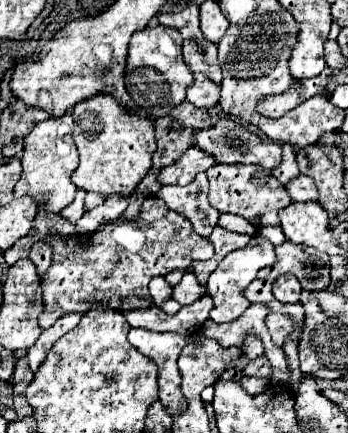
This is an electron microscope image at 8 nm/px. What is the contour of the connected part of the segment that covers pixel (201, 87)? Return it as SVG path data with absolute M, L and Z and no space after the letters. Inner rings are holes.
M194 74L194 82L186 88L186 98L198 106L210 110L212 106L218 104L220 98L220 86L216 86L210 78L204 74Z

